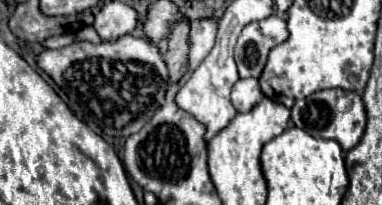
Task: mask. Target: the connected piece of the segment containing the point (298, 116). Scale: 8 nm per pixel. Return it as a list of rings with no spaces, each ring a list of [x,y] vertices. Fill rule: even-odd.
[[[326,89],[326,91],[318,91],[306,99],[296,101],[292,107],[292,121],[296,127],[304,129],[312,137],[334,139],[340,143],[342,151],[350,151],[350,147],[354,147],[358,139],[362,139],[362,131],[366,129],[366,111],[364,111],[362,99],[356,93],[344,91],[344,89]],[[340,99],[346,99],[348,103],[346,109],[338,105]]]

